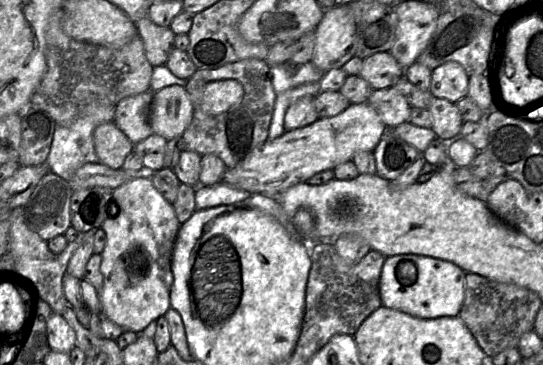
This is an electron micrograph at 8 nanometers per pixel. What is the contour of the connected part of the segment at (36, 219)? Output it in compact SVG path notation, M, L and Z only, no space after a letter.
M52 172L45 175L23 206L27 226L47 242L64 235L71 226L73 191L68 181Z

